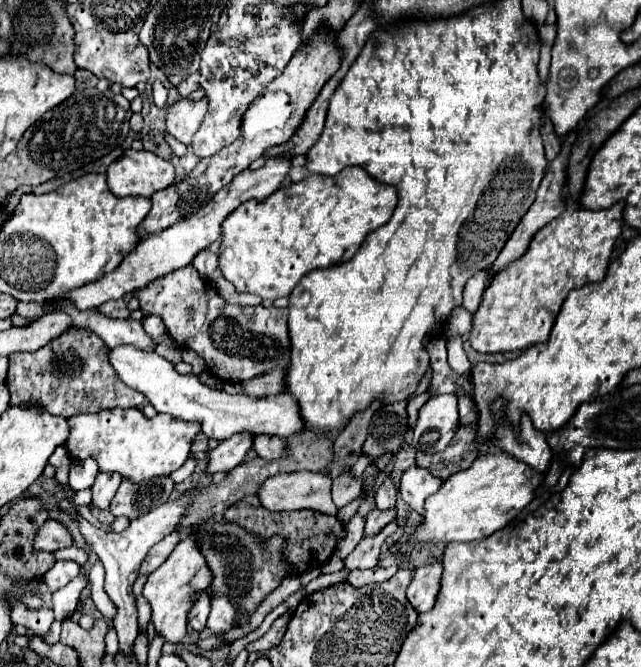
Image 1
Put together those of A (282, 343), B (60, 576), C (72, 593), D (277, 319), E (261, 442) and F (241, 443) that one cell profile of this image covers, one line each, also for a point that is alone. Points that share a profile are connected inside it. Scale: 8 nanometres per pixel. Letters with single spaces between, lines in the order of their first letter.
A D
B
C
E
F

